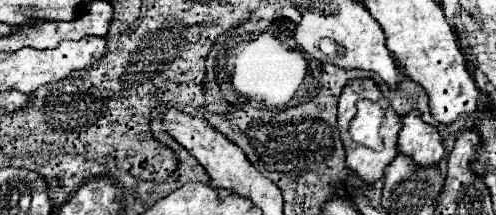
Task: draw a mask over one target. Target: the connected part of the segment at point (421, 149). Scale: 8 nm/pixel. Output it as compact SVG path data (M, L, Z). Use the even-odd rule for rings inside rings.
M410 112L402 118L402 130L398 134L398 152L412 158L416 166L438 164L444 156L444 146L438 128L420 120L418 112Z

